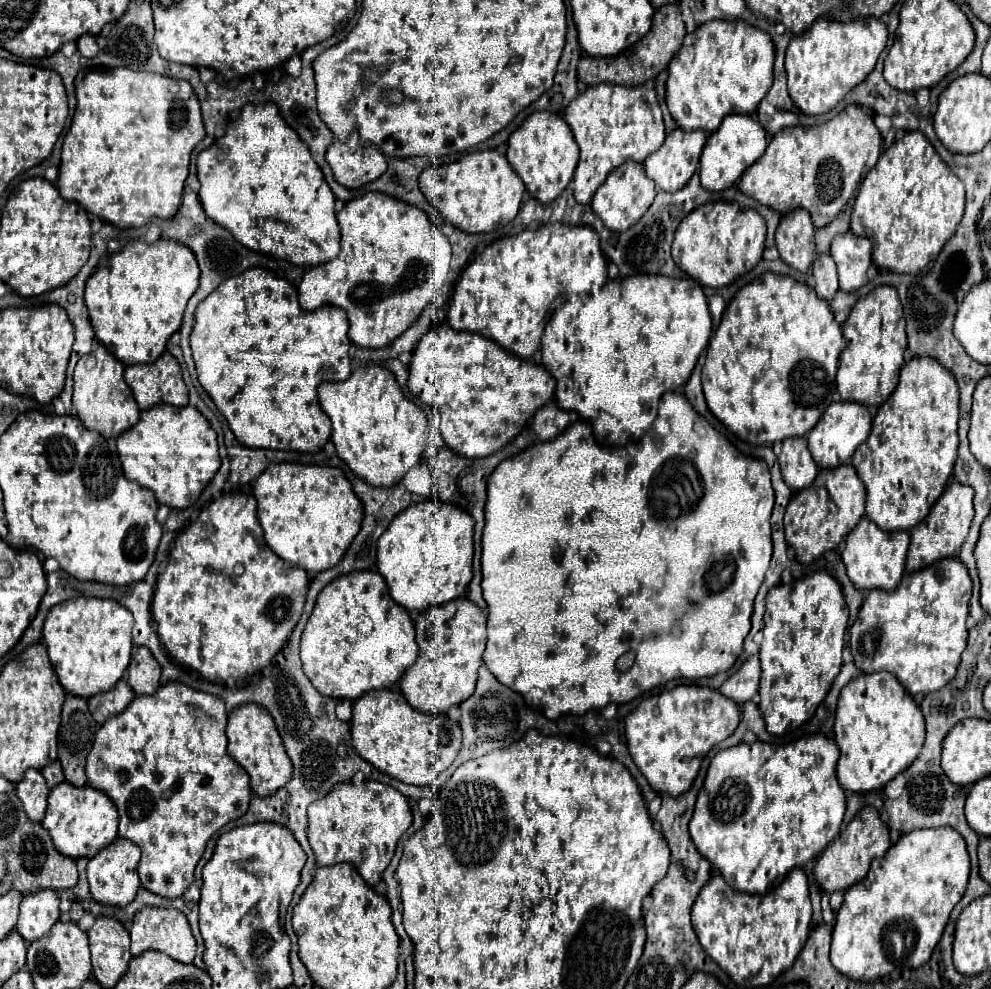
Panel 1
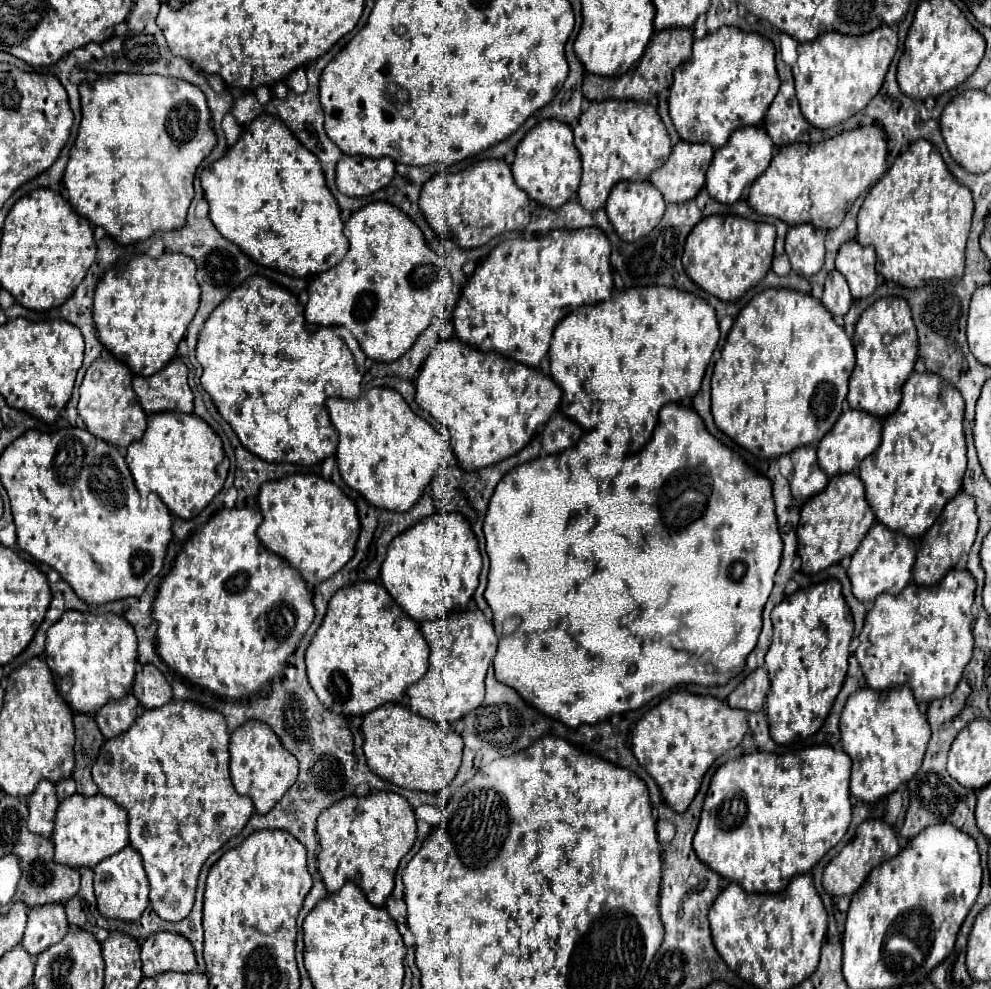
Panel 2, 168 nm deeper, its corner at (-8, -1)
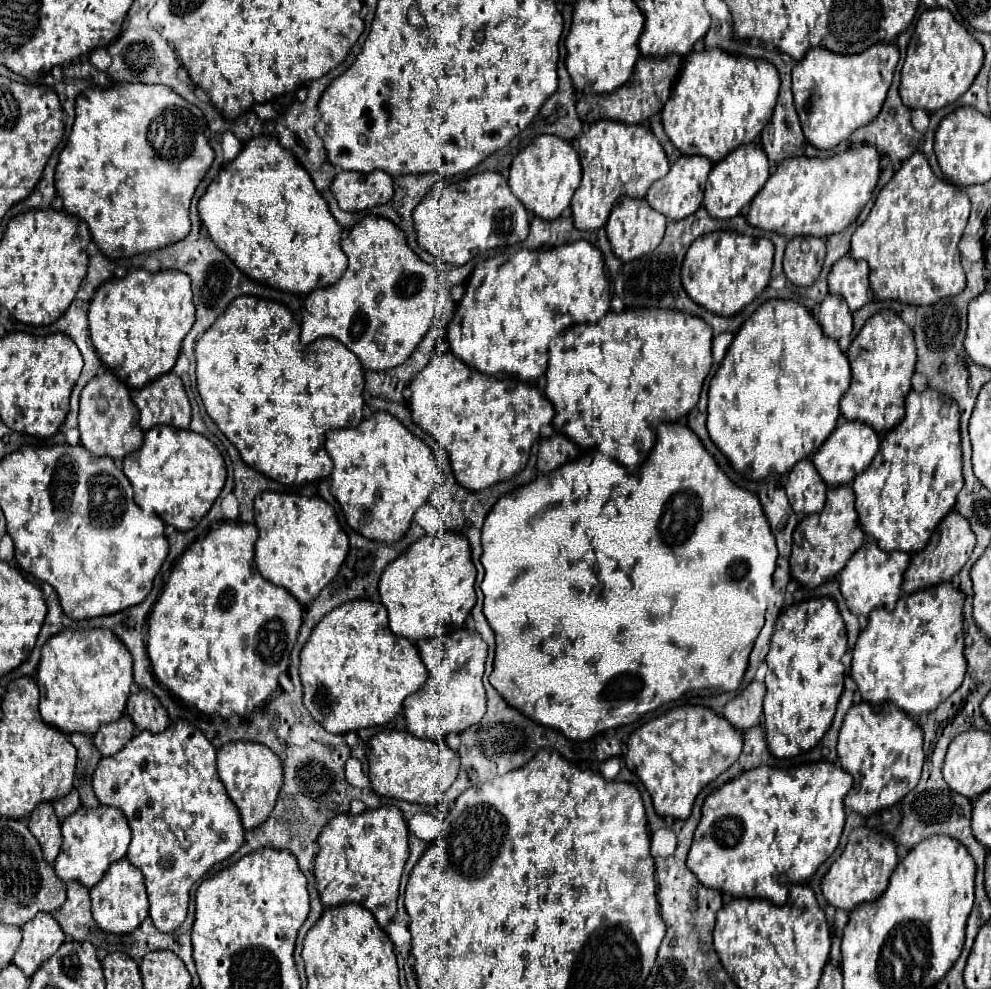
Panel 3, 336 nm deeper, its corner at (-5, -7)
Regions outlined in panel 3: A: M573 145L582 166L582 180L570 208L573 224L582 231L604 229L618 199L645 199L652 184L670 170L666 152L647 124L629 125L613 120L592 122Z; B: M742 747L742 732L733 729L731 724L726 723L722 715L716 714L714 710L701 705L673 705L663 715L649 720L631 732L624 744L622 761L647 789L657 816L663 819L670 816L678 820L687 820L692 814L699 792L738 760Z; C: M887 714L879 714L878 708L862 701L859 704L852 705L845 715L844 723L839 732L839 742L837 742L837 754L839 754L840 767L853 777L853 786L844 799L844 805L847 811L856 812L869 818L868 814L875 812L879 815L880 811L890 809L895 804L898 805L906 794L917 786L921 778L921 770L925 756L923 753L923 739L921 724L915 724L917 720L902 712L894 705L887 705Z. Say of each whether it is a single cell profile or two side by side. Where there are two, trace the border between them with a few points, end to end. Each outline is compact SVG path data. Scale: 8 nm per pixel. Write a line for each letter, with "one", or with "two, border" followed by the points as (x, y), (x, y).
A: one
B: one
C: one

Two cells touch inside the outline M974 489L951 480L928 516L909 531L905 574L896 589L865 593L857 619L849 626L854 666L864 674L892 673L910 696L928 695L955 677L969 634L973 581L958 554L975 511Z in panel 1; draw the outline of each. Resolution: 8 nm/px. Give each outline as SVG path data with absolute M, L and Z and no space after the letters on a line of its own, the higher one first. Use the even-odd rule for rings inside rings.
M951 480L928 516L909 531L910 544L906 557L905 572L915 573L933 565L940 559L958 556L961 546L968 536L975 511L973 509L974 489Z
M958 556L936 561L902 577L896 589L865 593L857 619L849 626L854 666L864 674L892 673L910 696L928 695L955 677L969 634L973 581Z

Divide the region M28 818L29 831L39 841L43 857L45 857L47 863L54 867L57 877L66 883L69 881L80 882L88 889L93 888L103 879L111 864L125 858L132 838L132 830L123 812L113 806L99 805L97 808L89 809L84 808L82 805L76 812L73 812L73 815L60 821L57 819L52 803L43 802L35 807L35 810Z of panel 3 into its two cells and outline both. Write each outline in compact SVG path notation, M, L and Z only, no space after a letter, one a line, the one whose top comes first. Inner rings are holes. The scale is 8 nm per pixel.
M52 803L39 804L28 818L29 831L39 841L45 861L53 866L57 855L61 852L63 835L60 820L57 819Z
M82 805L73 815L60 821L60 825L63 843L53 867L63 882L80 882L91 889L103 879L111 864L127 855L132 830L119 808L99 805L89 809Z

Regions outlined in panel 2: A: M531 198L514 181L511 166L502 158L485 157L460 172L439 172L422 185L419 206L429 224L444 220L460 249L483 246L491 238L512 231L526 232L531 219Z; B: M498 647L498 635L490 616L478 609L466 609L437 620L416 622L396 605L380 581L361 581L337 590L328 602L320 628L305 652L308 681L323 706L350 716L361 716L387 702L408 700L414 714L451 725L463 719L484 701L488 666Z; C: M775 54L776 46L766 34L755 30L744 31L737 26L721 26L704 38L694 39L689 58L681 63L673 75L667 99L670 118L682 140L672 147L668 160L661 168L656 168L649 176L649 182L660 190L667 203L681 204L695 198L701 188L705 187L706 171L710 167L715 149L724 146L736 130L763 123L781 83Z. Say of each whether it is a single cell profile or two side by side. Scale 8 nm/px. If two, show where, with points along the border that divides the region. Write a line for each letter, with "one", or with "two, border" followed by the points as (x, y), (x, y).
A: one
B: two, border (419, 623), (419, 628), (429, 650), (428, 661), (425, 672), (406, 689), (406, 697)
C: two, border (682, 140), (707, 143), (715, 148)

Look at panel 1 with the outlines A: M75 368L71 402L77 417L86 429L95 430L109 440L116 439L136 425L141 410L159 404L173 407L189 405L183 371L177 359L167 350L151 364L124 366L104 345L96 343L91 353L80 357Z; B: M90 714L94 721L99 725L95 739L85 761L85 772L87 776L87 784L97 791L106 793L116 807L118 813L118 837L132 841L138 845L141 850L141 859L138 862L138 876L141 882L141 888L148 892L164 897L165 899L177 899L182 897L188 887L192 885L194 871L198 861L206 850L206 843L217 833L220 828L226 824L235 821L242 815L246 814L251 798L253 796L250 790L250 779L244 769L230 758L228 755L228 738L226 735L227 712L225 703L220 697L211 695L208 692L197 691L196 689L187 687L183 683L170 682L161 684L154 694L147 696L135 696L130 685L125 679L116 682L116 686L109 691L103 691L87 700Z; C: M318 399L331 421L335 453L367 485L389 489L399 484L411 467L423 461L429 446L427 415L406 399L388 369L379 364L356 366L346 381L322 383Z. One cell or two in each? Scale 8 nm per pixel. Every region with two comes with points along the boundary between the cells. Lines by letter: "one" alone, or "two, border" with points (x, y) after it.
A: two, border (125, 366), (123, 379), (140, 410)
B: two, border (135, 696), (121, 712), (107, 718), (99, 726)
C: one

